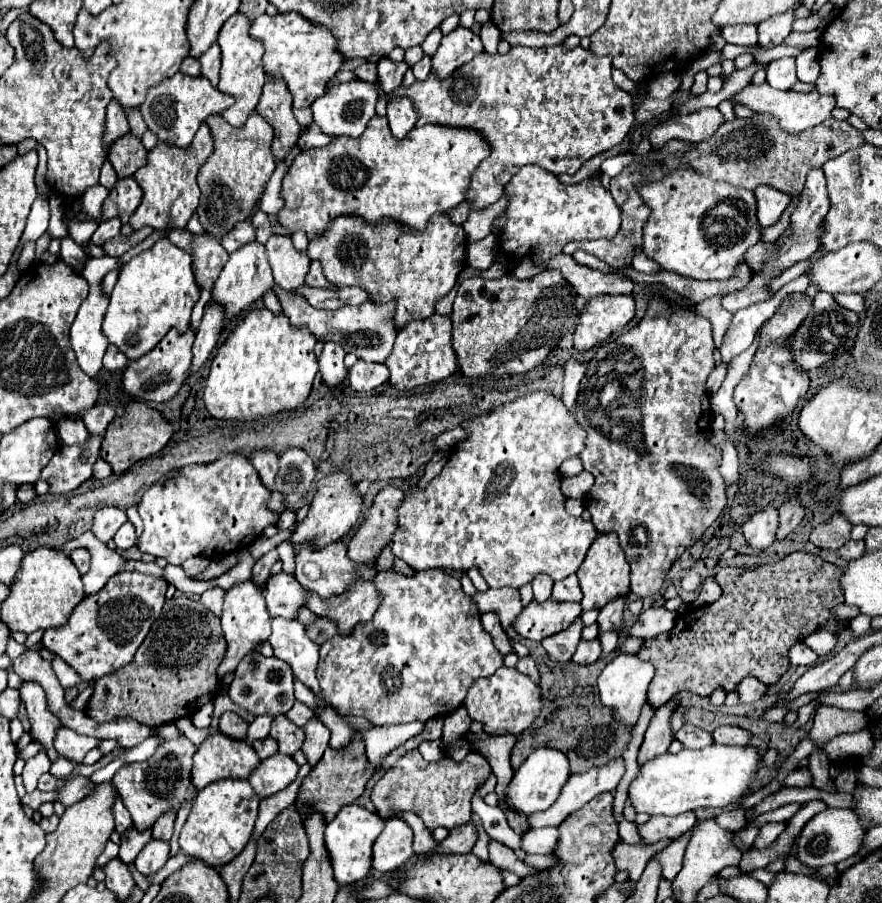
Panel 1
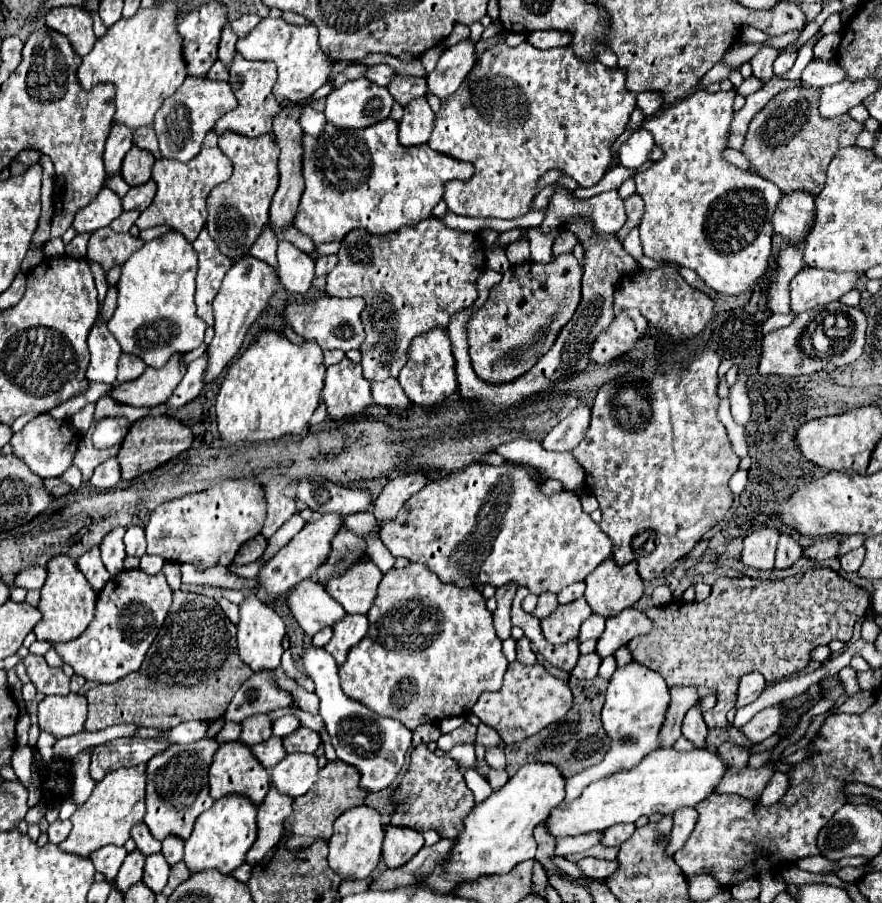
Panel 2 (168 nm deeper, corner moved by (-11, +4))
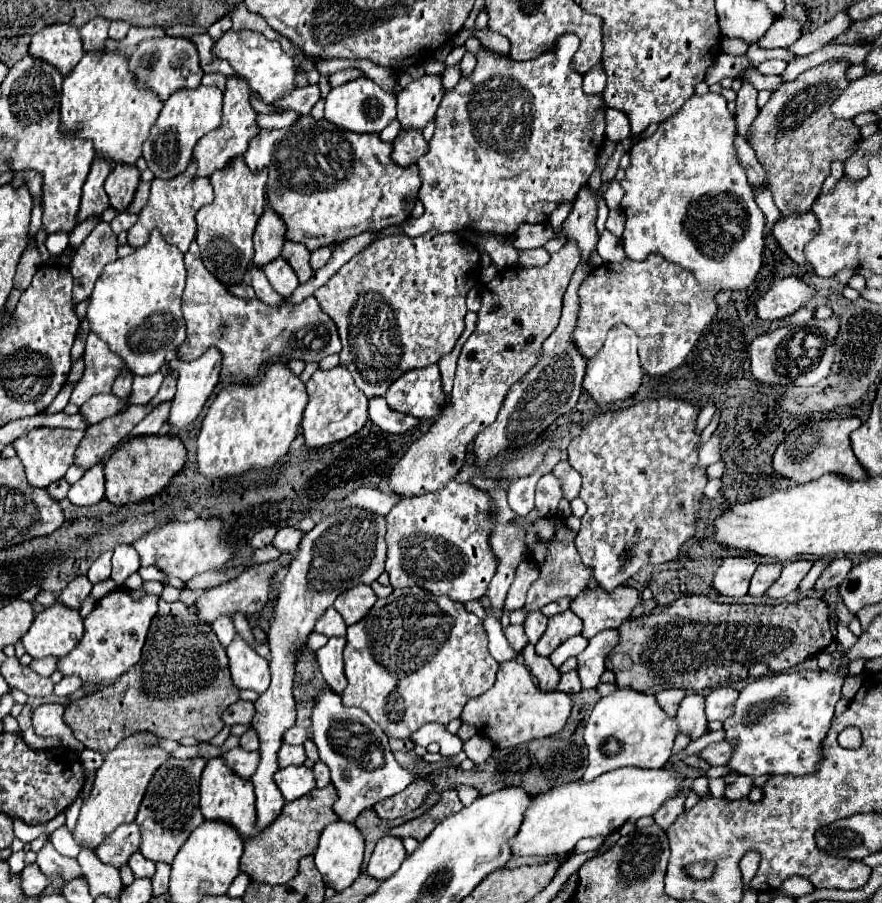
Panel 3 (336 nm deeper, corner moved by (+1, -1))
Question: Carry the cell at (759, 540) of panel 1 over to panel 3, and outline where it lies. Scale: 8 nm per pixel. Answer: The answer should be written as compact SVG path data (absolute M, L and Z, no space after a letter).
M748 556L726 558L714 574L712 588L722 596L744 596L748 594L748 584L758 564Z

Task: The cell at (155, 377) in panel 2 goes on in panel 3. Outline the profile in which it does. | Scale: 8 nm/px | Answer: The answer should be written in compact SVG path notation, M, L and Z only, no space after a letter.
M98 394L90 398L90 402L80 406L80 414L88 426L94 426L104 418L118 414L124 406L126 406L126 400L120 400L114 394Z

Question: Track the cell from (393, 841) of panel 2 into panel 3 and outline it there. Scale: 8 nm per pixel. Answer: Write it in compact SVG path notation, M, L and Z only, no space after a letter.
M384 836L376 842L366 872L376 880L386 880L400 868L404 858L406 850L402 846L402 840L396 836Z

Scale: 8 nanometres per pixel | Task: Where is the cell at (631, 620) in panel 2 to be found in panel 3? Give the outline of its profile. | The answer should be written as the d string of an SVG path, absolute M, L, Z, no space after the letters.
M606 630L602 634L596 634L584 652L580 652L578 658L578 676L582 682L582 690L596 688L600 682L604 668L604 658L612 650L614 642L618 642L618 630Z

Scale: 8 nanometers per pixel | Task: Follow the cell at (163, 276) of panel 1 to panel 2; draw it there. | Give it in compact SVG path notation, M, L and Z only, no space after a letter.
M178 231L144 243L144 247L124 263L118 281L118 307L108 321L108 329L124 353L142 357L146 365L162 367L172 353L186 353L202 343L206 323L196 315L196 273L198 259L192 243Z

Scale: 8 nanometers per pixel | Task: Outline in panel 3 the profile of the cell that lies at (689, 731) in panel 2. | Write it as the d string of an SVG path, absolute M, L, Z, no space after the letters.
M688 694L678 708L676 714L680 732L688 734L692 740L700 738L706 732L706 714L704 714L704 696L700 694Z

